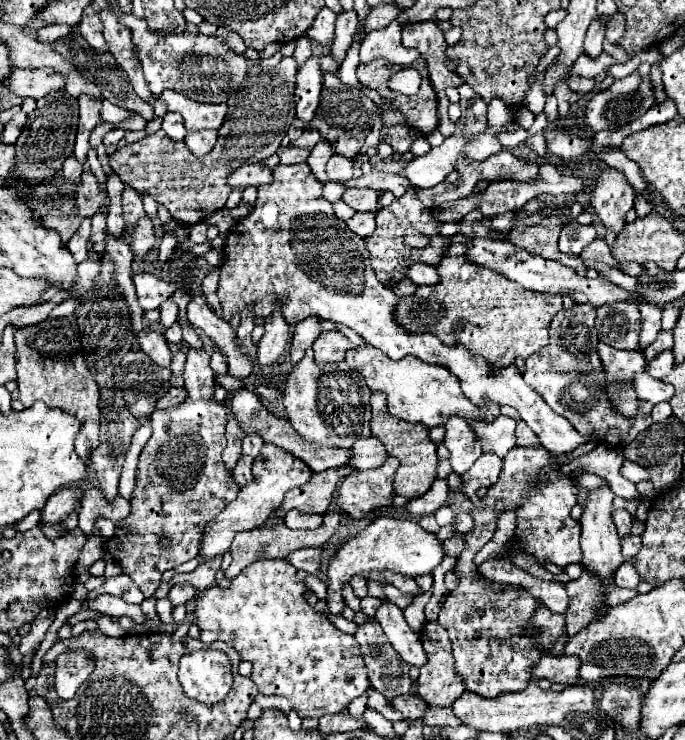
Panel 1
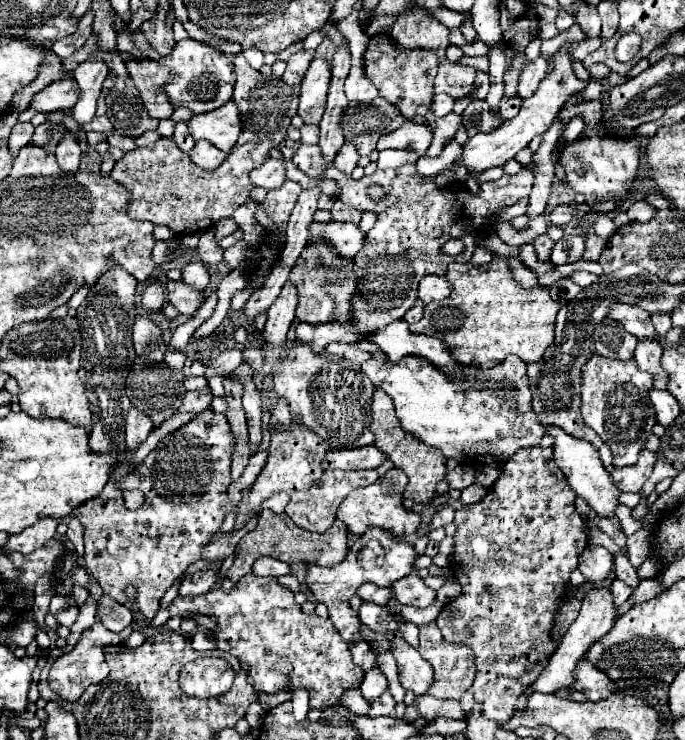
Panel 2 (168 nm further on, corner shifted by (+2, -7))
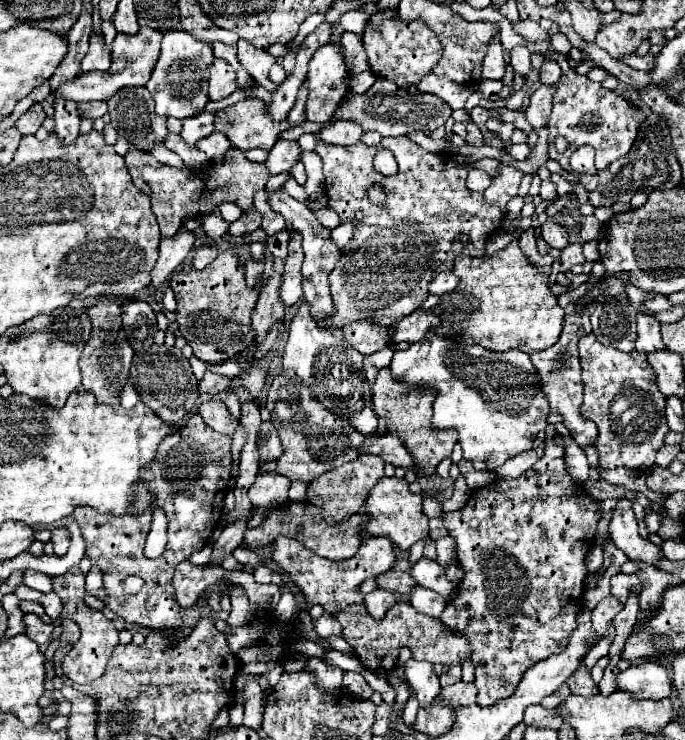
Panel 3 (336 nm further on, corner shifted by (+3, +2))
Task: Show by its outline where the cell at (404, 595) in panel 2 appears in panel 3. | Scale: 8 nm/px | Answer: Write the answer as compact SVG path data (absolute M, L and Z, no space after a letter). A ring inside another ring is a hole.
M413 587L413 591L409 593L409 599L411 599L411 605L419 611L419 613L425 613L425 615L431 615L431 617L441 617L441 611L445 609L447 605L447 599L443 595L439 595L437 591L431 591L427 587Z

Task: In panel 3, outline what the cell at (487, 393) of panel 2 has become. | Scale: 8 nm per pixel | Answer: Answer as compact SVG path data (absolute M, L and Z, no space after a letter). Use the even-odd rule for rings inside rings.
M425 337L417 343L411 343L405 351L395 351L393 361L389 365L395 381L405 383L409 387L431 387L435 389L433 403L433 431L453 429L459 433L459 445L463 447L463 457L475 461L475 469L493 471L501 467L509 457L515 457L533 447L533 439L547 425L549 403L545 401L537 373L531 365L527 353L511 349L503 353L487 351L479 345L455 343L447 337Z

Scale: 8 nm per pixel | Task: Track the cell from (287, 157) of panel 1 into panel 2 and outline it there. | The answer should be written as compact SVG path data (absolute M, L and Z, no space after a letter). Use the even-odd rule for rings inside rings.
M302 144L294 158L292 158L294 166L298 166L306 176L310 178L330 178L338 184L340 192L338 192L338 200L342 200L344 204L350 204L354 208L358 208L358 204L364 204L364 210L370 210L376 214L376 224L374 228L366 234L366 240L364 240L364 248L358 252L358 256L354 256L354 278L358 288L356 292L352 294L350 302L350 320L352 320L352 330L344 330L340 324L318 324L318 326L312 326L312 324L306 324L306 322L300 322L298 328L296 328L296 336L310 344L312 350L320 352L322 348L326 348L330 342L334 340L340 340L340 342L362 342L364 338L368 338L370 334L374 334L378 328L384 328L396 320L400 320L418 300L418 282L420 278L428 276L428 274L446 274L446 268L450 262L470 262L472 254L474 254L474 248L466 248L462 254L458 256L448 256L448 254L442 254L442 246L446 240L450 238L476 238L478 234L484 234L488 228L490 228L490 218L494 214L498 214L502 208L506 206L512 206L516 204L518 200L522 198L528 198L530 196L530 190L532 190L532 182L534 182L534 174L532 170L528 168L522 168L516 176L508 176L504 174L500 180L496 182L484 182L480 184L480 192L478 194L472 194L470 190L466 190L464 186L460 184L454 184L454 188L448 184L448 186L438 186L432 178L424 178L416 172L416 164L406 164L406 166L400 166L400 168L390 168L390 170L376 170L376 174L372 176L364 176L360 180L352 180L348 174L342 174L340 170L334 168L334 162L332 160L326 160L322 156L322 150L320 146L308 146L308 144ZM370 184L380 184L386 192L388 192L388 198L380 204L374 204L368 196L366 196L366 186Z

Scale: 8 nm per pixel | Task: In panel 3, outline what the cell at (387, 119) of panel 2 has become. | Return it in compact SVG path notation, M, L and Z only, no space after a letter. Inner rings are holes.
M377 79L375 85L363 95L347 95L337 111L339 119L355 121L361 125L363 133L379 131L383 137L407 135L413 131L435 131L451 117L451 107L435 95L411 95L407 89L397 87L393 81Z

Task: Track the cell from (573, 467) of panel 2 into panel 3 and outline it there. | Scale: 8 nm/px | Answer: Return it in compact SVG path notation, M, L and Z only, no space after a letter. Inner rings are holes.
M627 497L617 499L617 505L613 507L613 517L609 521L609 535L613 543L621 551L625 551L629 559L639 559L657 565L661 551L649 539L641 537L635 513L631 509L631 499Z

